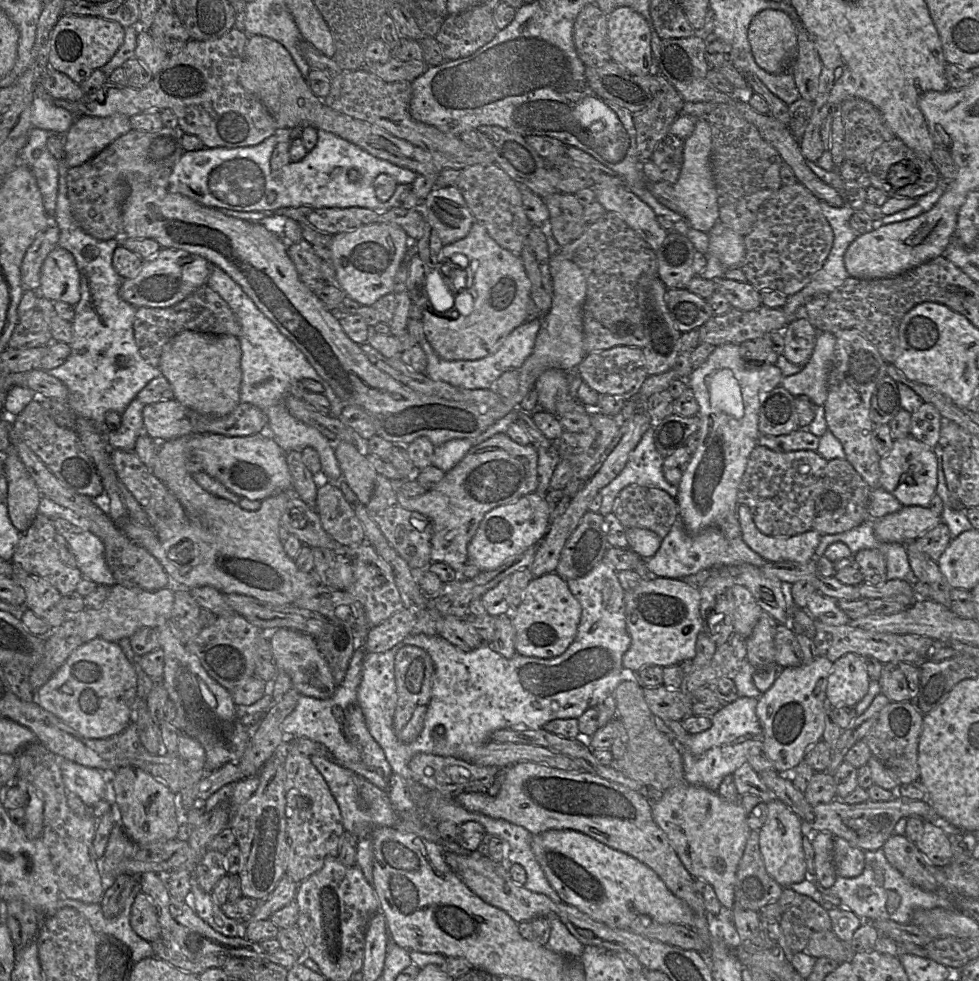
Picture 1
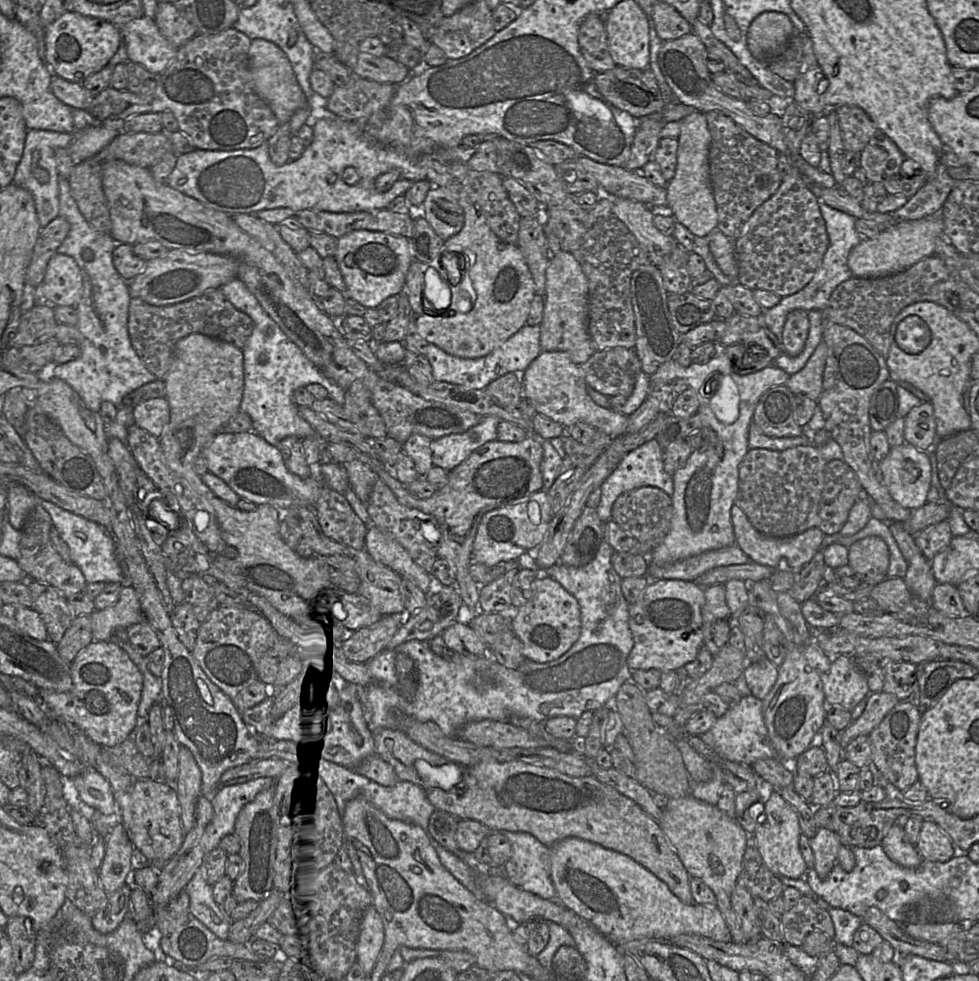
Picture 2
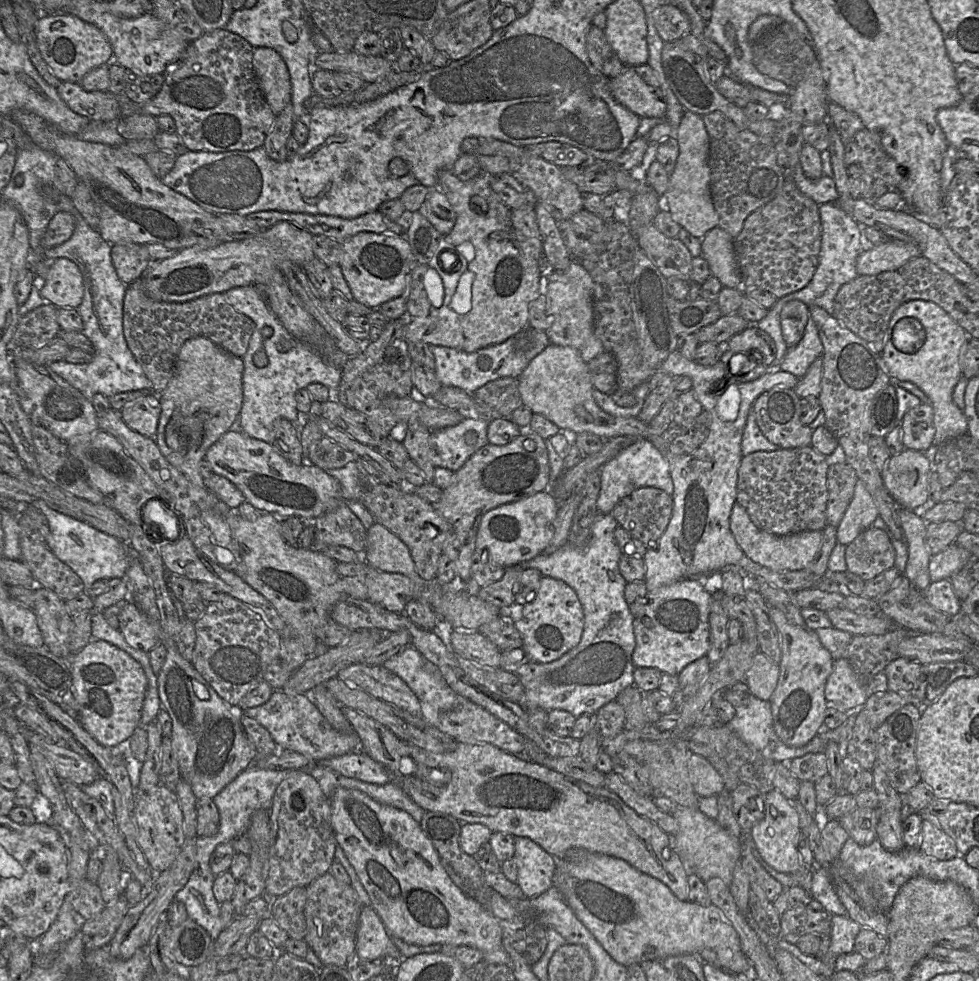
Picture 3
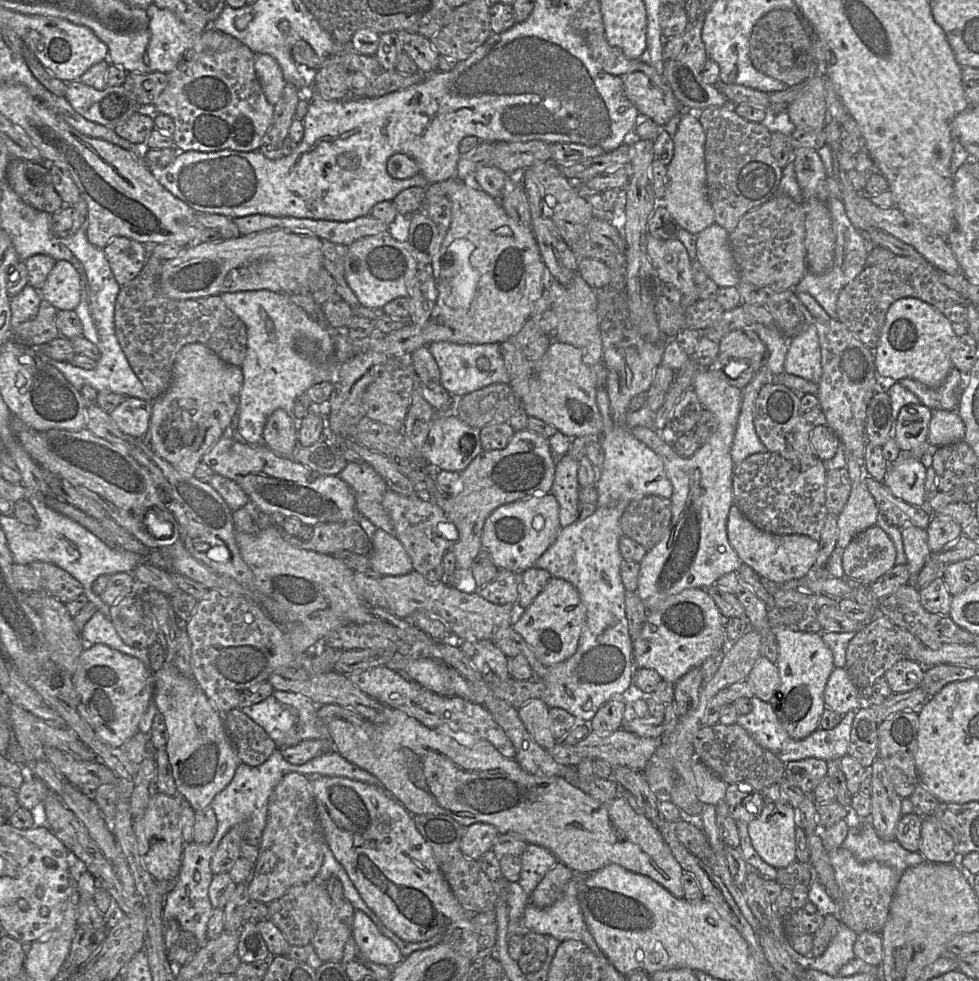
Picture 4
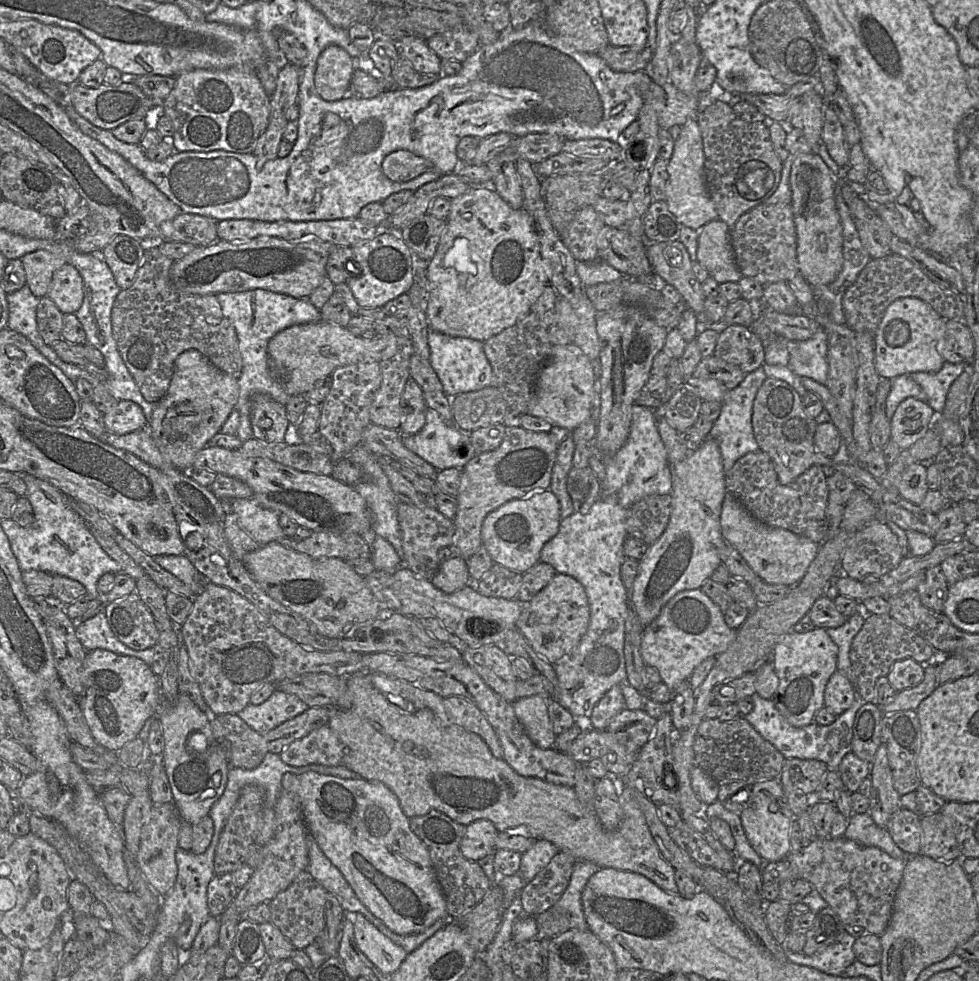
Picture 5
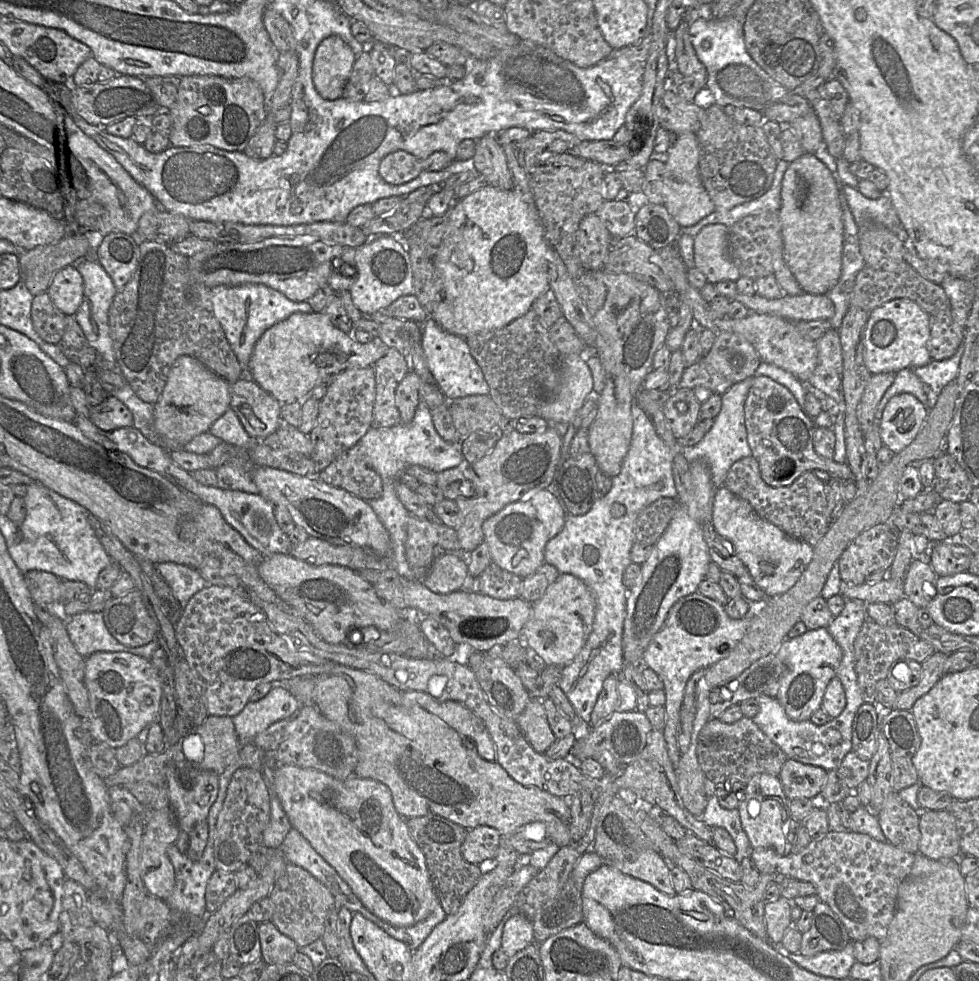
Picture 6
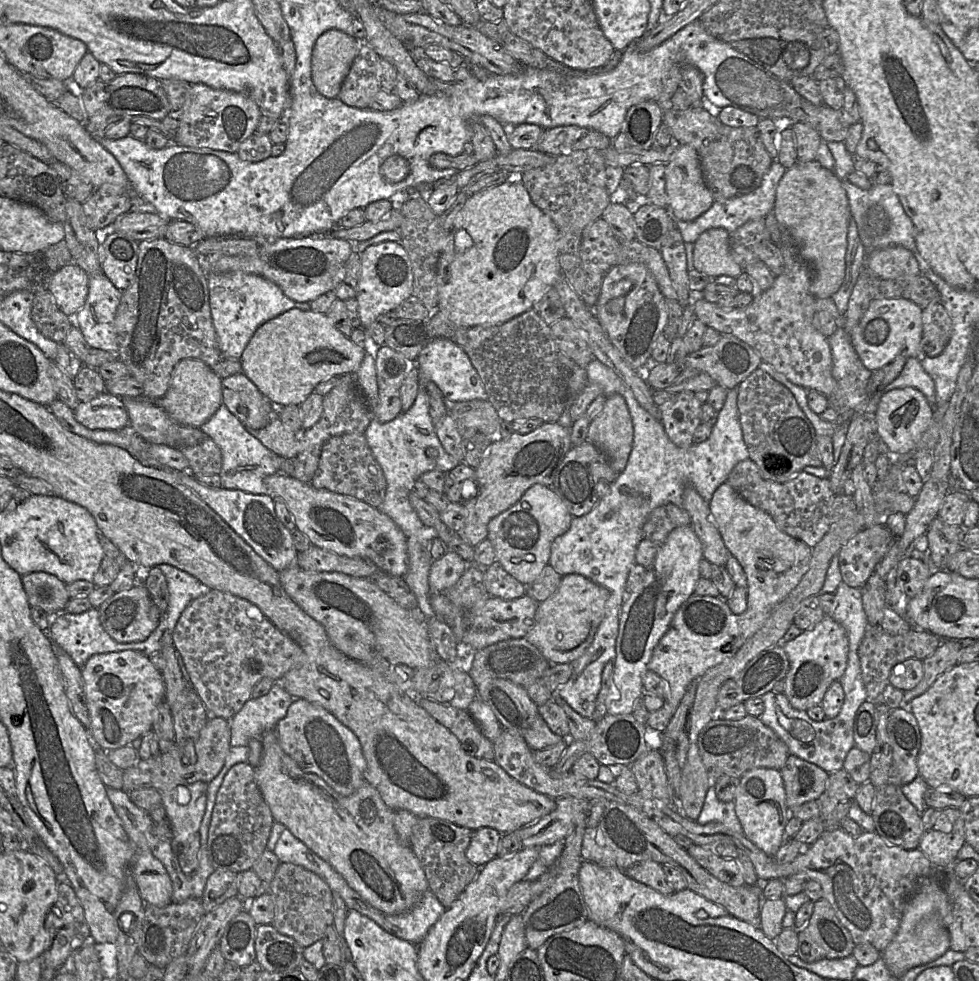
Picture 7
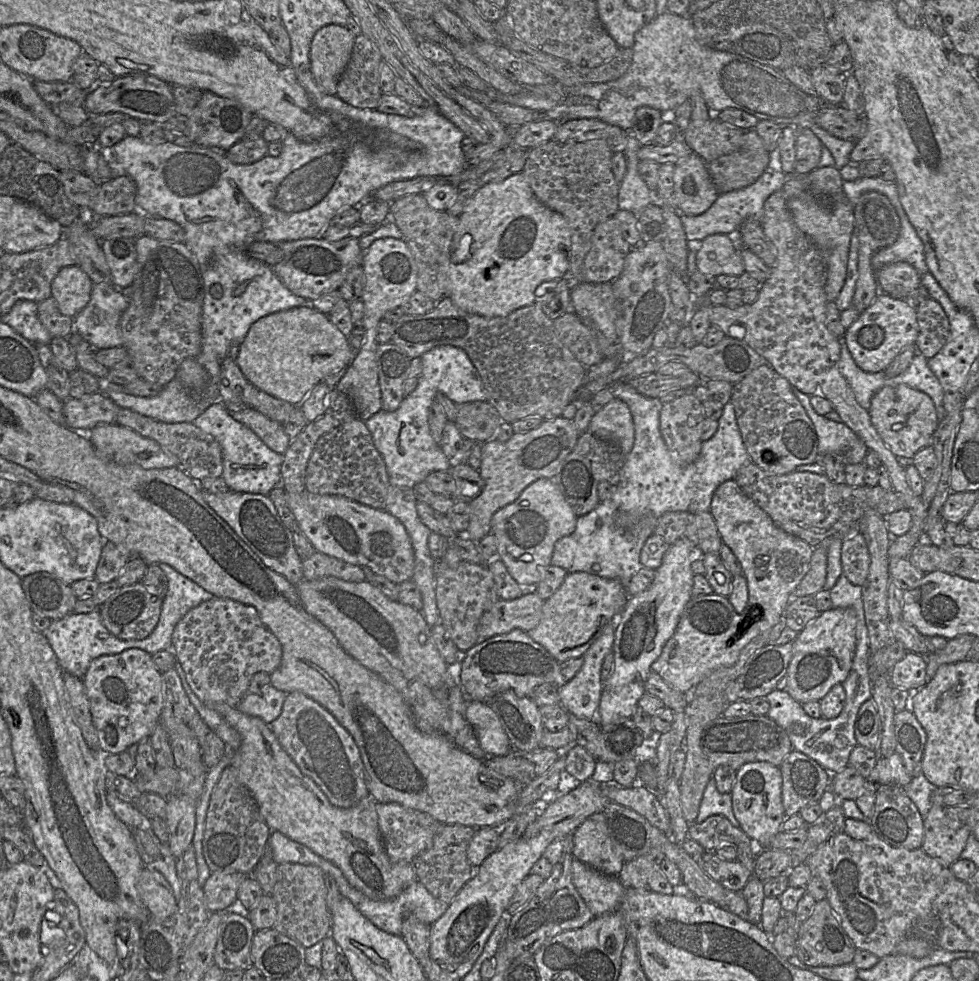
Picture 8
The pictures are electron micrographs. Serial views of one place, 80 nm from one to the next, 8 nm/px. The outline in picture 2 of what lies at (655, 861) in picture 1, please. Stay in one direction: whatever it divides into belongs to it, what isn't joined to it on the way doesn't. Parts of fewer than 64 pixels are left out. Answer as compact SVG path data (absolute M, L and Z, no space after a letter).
M520 760L499 762L481 761L464 767L463 773L448 789L425 789L428 800L436 810L445 811L460 820L476 820L491 832L526 832L551 848L568 837L581 838L604 848L625 854L664 881L671 892L686 904L696 904L691 894L690 879L685 866L671 846L659 822L646 813L635 801L613 787L601 783L594 775L572 777L554 769L528 764Z

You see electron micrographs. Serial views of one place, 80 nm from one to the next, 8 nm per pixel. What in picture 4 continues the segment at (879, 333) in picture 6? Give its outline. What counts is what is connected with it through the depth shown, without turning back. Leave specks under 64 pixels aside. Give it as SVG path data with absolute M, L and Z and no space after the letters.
M913 297L896 300L887 311L879 342L874 350L879 378L885 382L911 378L930 388L941 386L954 367L950 355L958 336L958 327L931 304Z

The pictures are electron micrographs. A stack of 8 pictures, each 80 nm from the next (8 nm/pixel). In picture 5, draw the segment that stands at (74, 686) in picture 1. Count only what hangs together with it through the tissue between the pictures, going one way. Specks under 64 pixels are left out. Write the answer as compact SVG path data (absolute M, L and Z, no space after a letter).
M95 649L86 653L82 668L83 690L78 698L79 707L95 740L111 751L119 751L127 742L136 738L145 721L157 717L161 708L160 680L151 666L139 658L119 655L114 652Z

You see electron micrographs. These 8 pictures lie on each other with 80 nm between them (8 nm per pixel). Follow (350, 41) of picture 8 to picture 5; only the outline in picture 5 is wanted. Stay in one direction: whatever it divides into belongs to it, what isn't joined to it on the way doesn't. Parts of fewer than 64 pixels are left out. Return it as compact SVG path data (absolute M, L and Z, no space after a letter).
M329 45L317 59L314 84L325 101L337 101L349 94L353 77L353 60L341 47Z

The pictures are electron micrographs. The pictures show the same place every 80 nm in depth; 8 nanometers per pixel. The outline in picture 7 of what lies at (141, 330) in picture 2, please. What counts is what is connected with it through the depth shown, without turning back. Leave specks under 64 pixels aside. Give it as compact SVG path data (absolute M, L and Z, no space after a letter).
M165 238L139 241L134 280L123 291L114 324L118 339L118 360L127 366L130 375L142 385L144 393L141 397L160 400L169 388L174 367L185 358L202 360L222 379L242 372L240 360L226 358L220 351L211 317L207 278L191 247Z

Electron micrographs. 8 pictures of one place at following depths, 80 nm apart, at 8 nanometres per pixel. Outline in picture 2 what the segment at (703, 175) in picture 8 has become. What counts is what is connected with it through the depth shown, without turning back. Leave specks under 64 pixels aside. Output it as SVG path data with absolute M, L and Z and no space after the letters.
M695 111L680 120L681 132L678 140L677 167L672 180L666 186L667 209L675 221L685 225L695 236L705 237L717 229L718 215L710 180L709 154L711 135L707 126L706 113Z

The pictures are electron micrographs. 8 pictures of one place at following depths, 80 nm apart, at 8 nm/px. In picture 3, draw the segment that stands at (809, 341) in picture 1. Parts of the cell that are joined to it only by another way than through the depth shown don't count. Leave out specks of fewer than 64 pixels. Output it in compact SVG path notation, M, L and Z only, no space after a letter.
M800 300L787 302L780 314L781 330L788 347L797 345L803 337L809 319L809 307Z

